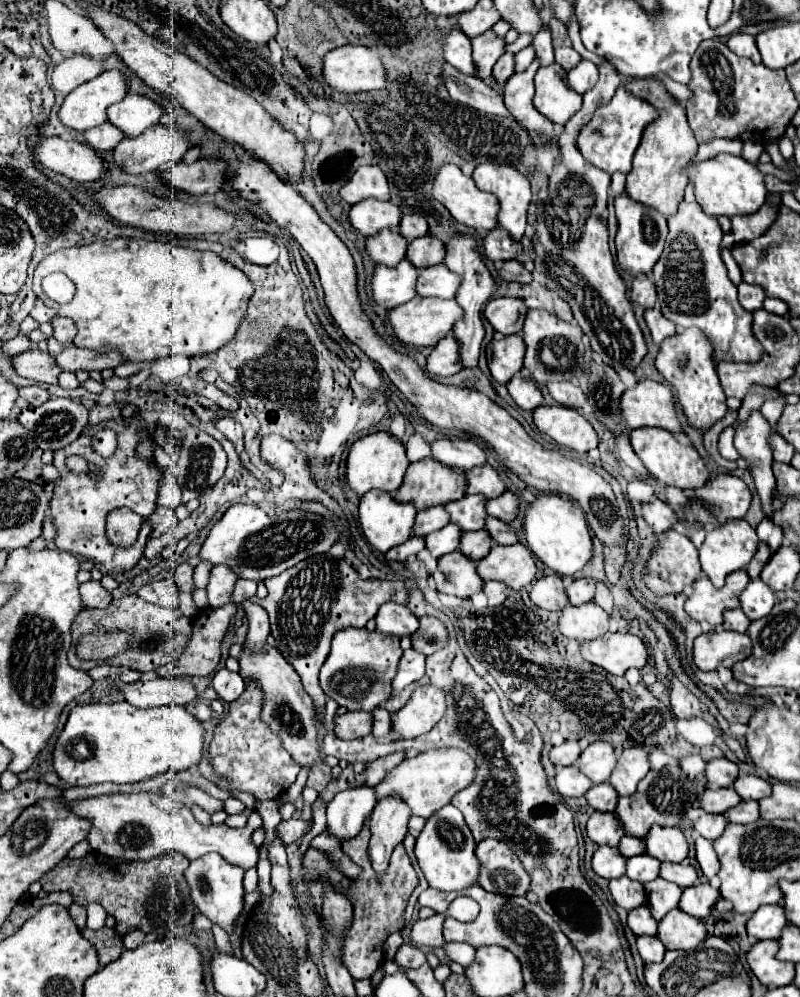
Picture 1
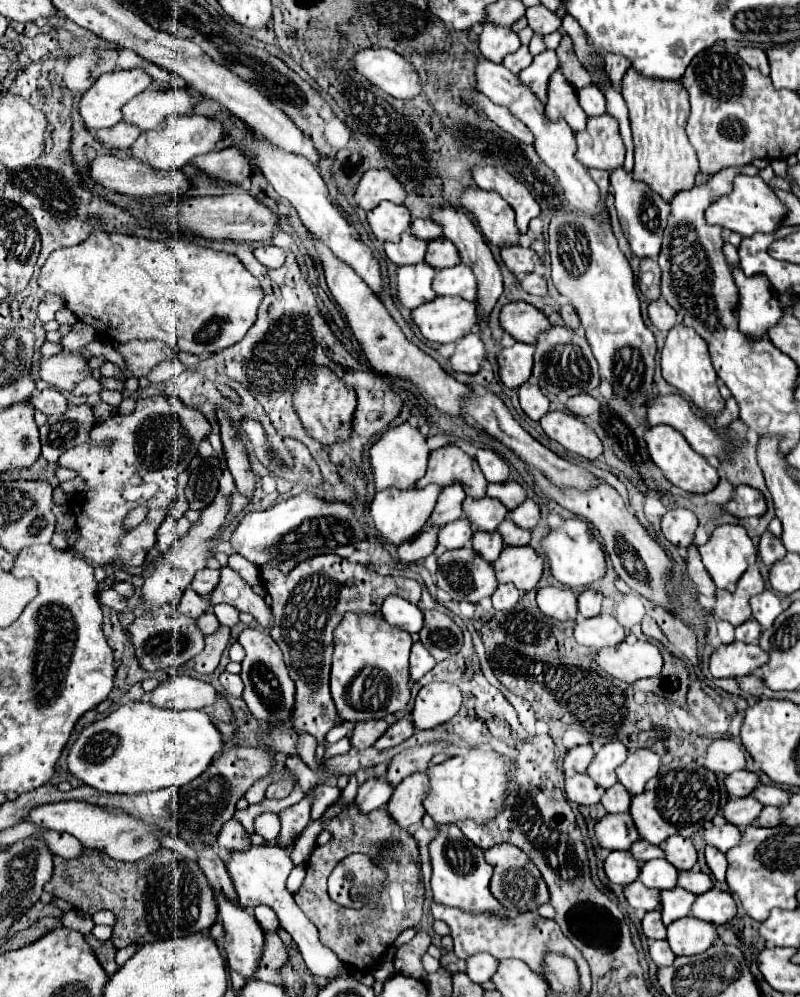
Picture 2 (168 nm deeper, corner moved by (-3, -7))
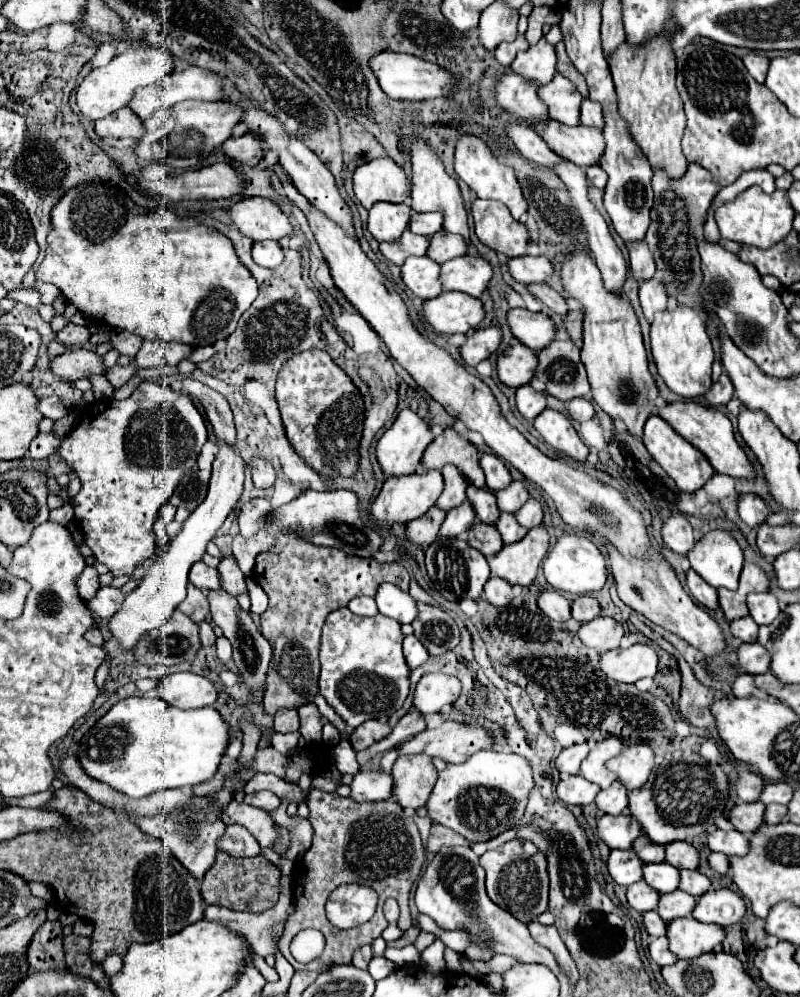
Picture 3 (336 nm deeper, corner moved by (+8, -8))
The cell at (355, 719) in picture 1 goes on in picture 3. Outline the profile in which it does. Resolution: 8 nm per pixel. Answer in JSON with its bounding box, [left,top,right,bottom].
[350,719,390,751]

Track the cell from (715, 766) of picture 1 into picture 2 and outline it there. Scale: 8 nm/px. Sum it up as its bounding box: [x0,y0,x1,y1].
[725,770,759,796]

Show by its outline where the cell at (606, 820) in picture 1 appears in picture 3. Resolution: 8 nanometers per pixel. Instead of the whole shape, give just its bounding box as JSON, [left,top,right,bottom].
[596,813,642,849]

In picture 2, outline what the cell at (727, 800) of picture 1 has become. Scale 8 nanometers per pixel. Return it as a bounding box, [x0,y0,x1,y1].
[723,796,763,826]

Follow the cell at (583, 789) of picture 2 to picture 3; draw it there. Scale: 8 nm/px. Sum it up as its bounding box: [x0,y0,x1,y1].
[558,775,600,805]

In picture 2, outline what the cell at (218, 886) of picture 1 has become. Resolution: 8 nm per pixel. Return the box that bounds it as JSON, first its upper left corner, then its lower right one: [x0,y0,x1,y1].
[217,896,263,980]

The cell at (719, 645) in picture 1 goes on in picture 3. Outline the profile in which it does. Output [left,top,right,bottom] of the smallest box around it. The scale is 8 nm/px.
[734,643,770,675]

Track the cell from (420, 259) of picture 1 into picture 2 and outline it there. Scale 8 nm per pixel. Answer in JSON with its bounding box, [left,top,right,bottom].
[427,238,459,270]

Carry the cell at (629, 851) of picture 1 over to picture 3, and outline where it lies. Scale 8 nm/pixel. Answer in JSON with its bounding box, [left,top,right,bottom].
[632,835,664,863]

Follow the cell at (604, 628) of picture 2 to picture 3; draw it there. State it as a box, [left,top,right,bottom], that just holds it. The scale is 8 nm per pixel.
[578,617,624,651]

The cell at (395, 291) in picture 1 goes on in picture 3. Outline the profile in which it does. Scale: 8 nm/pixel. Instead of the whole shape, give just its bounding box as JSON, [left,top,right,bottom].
[402,257,442,299]

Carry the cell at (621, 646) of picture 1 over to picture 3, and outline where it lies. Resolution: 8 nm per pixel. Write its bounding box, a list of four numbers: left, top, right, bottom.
[600,645,658,683]

